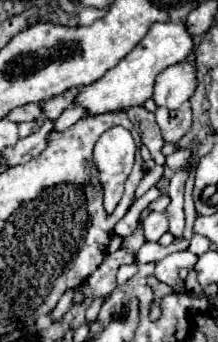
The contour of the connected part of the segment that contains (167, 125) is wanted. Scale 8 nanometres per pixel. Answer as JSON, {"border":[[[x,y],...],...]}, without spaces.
{"border":[[[188,106],[180,108],[180,110],[168,110],[168,108],[158,108],[156,112],[156,122],[162,130],[162,136],[166,142],[178,142],[192,124],[192,110]]]}

